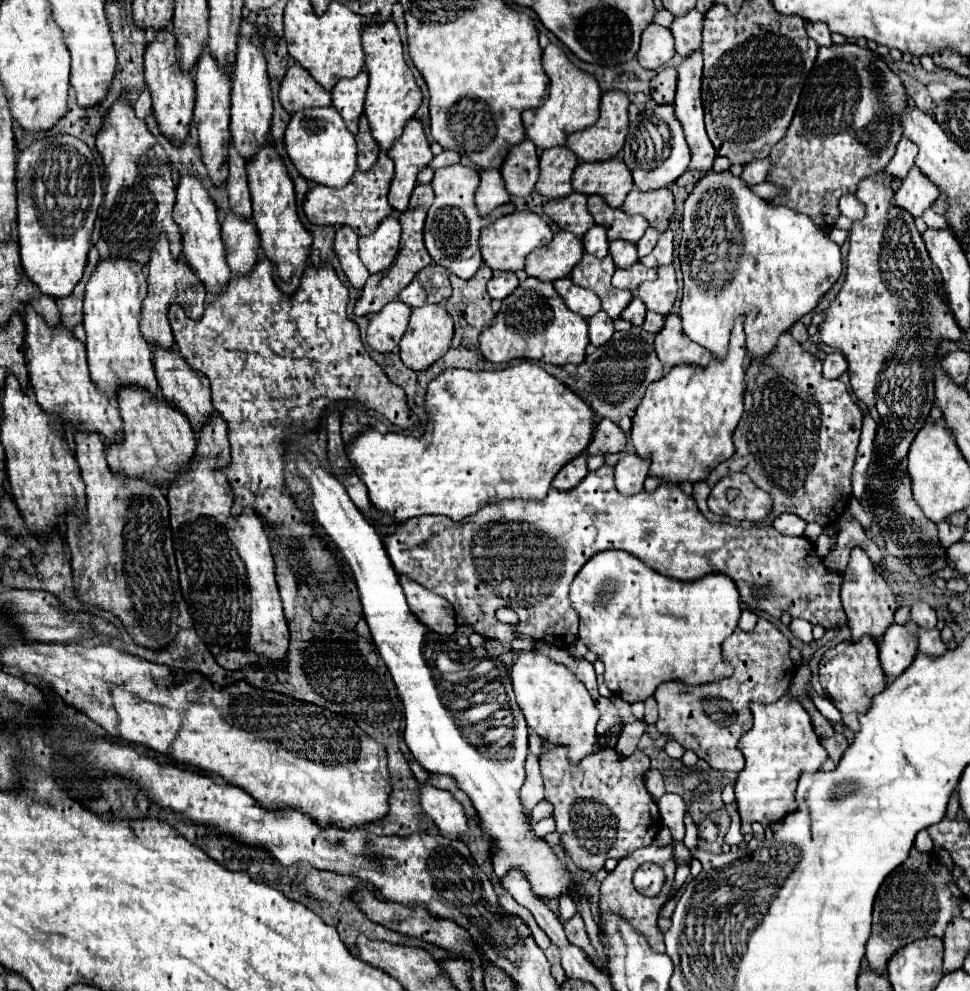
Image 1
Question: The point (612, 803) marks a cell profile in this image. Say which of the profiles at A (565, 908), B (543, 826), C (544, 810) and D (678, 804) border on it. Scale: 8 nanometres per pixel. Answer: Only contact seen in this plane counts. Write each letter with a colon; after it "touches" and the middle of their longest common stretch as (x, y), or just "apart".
A: apart
B: touches (554, 822)
C: touches (552, 805)
D: touches (659, 812)

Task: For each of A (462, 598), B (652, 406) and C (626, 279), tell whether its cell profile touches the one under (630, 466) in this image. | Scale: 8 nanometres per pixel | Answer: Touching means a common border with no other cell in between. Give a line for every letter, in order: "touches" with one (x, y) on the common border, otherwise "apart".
A: touches (619, 490)
B: touches (643, 457)
C: apart

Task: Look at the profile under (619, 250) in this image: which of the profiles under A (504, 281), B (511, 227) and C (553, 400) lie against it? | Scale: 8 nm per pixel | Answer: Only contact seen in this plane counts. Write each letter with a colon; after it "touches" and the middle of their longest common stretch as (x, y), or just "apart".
A: apart
B: apart
C: apart

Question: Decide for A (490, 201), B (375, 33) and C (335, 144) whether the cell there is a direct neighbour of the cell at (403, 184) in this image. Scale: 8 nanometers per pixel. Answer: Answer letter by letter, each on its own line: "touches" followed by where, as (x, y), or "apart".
A: apart
B: touches (402, 132)
C: apart

